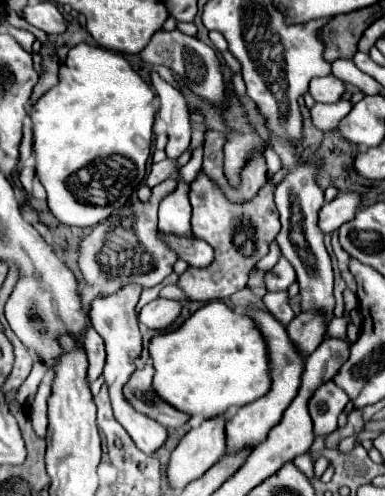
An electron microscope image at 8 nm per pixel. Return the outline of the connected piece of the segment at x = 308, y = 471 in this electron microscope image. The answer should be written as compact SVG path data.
M305 453L305 455L299 455L299 457L295 457L293 459L293 463L309 477L309 479L313 479L315 477L315 471L313 471L313 457L309 455L309 453Z

